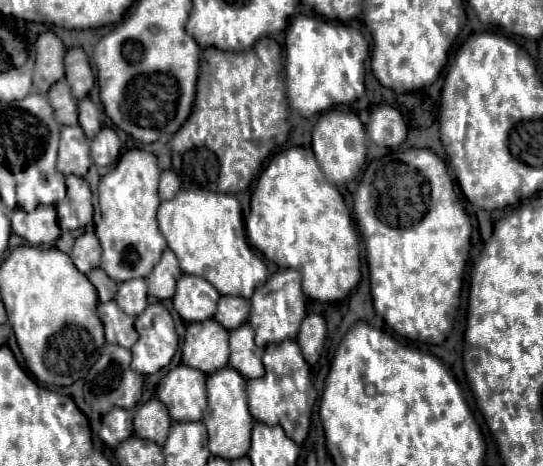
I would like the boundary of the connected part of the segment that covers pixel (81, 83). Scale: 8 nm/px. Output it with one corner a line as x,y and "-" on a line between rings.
72,47
66,51
64,65
66,65
66,81
72,89
72,95
76,99
84,99
94,85
94,75
88,63
88,55
80,47

